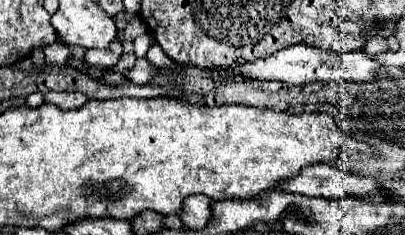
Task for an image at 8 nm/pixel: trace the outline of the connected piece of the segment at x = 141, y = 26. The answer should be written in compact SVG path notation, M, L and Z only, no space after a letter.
M134 16L134 18L128 22L128 26L124 28L124 40L132 42L136 36L144 34L146 30L148 30L148 28L146 28L146 24L142 22L142 18L140 18L140 16Z

